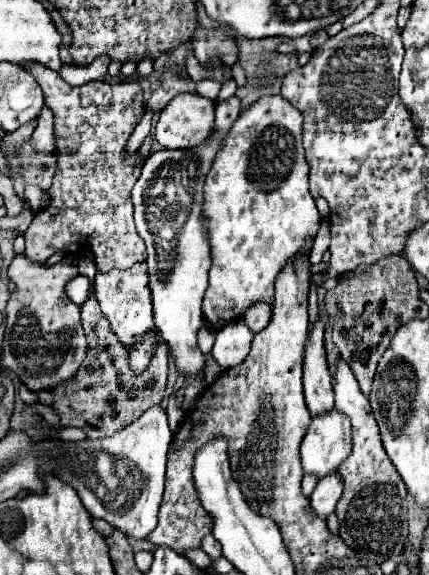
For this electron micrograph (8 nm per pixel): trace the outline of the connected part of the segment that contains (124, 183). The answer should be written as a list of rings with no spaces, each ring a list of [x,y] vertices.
[[[37,62],[25,64],[25,70],[31,72],[39,86],[43,88],[45,102],[53,110],[55,116],[55,154],[57,158],[57,172],[53,178],[49,194],[49,206],[43,210],[51,214],[51,218],[35,218],[33,224],[23,234],[25,238],[25,256],[33,262],[43,264],[55,252],[65,252],[69,256],[81,256],[81,252],[93,254],[93,262],[99,272],[109,272],[111,268],[131,268],[137,262],[147,260],[147,250],[143,240],[137,236],[135,222],[133,222],[133,202],[131,202],[131,188],[139,178],[143,158],[139,154],[127,156],[127,138],[133,134],[135,126],[139,124],[141,116],[145,114],[143,102],[143,88],[135,78],[125,78],[119,84],[107,82],[89,82],[83,86],[69,86],[61,80],[57,72],[49,72]]]

